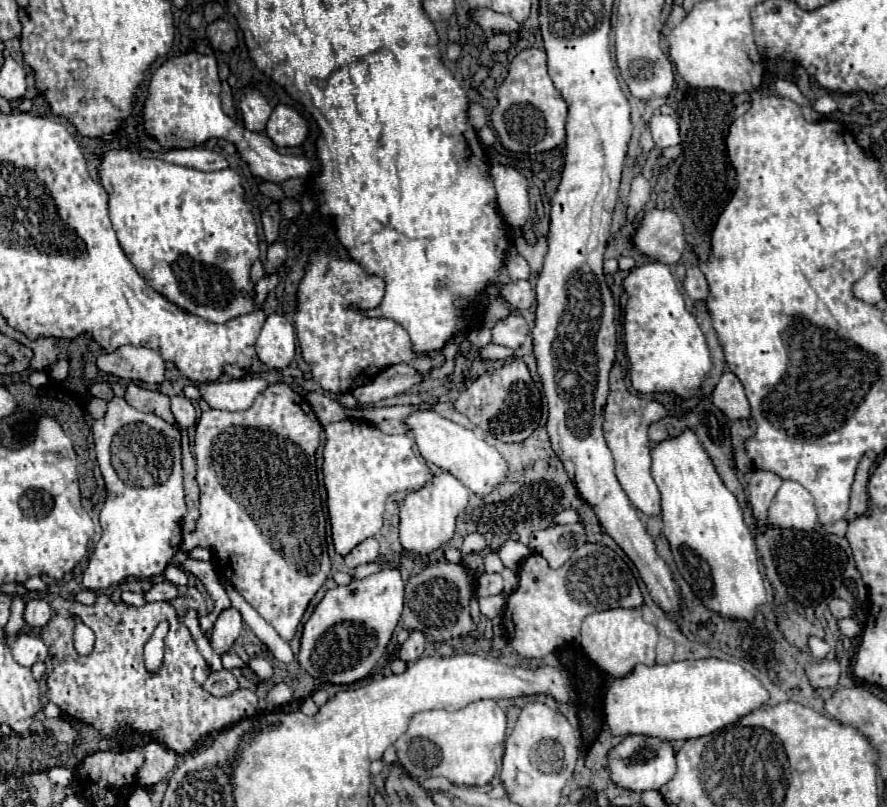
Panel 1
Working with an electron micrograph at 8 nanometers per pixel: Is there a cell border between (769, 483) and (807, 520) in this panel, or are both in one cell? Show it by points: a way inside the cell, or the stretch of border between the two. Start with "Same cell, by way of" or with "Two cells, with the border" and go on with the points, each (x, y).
Two cells, with the border (769, 525), (768, 508), (771, 504), (771, 501), (773, 500), (773, 497), (775, 497), (777, 491), (781, 488), (781, 485), (783, 484), (784, 480)

